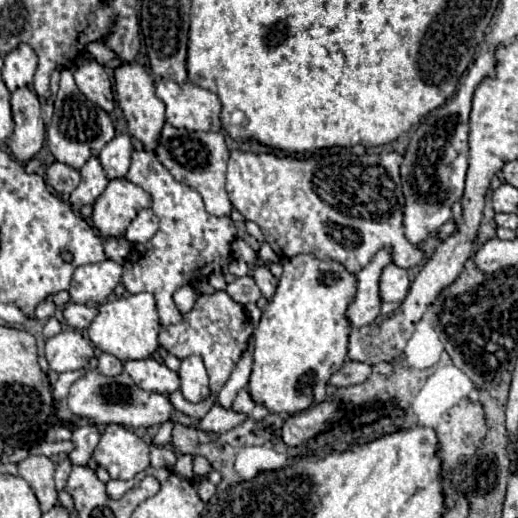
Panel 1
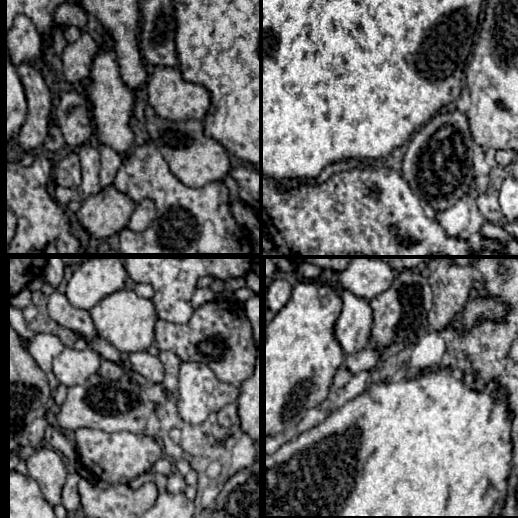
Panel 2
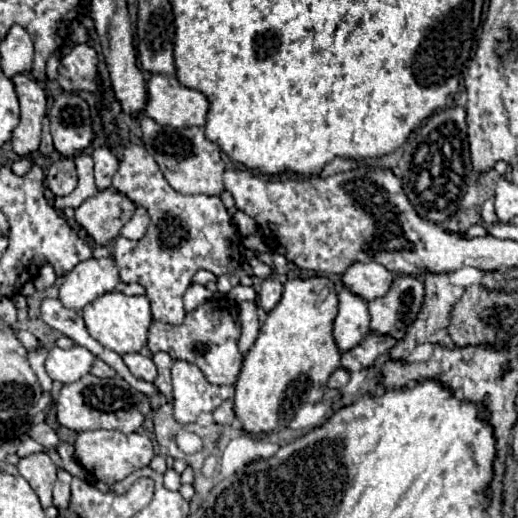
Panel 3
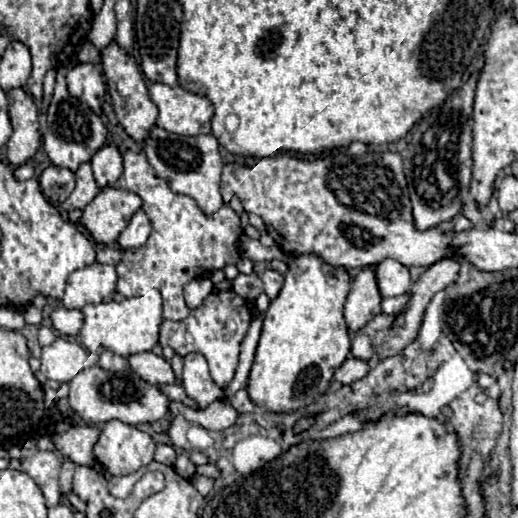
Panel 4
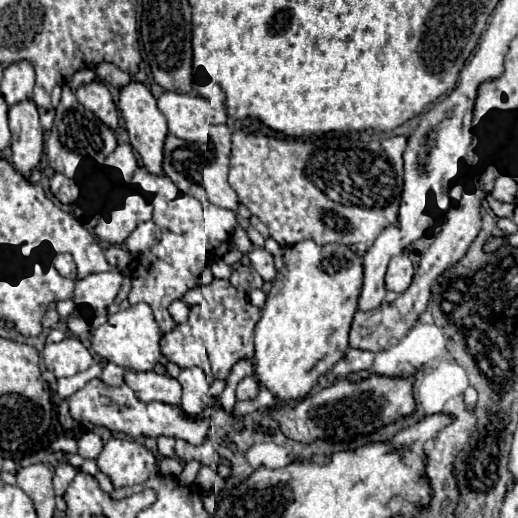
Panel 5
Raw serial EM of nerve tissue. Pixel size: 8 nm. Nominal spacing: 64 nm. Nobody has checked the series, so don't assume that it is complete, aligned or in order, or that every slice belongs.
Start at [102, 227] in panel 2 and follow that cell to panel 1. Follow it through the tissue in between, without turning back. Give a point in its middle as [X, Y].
[112, 213]

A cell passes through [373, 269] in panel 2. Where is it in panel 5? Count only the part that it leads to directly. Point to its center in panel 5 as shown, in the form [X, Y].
[400, 274]

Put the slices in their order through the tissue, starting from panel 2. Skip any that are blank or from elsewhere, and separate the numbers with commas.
2, 3, 4, 1, 5

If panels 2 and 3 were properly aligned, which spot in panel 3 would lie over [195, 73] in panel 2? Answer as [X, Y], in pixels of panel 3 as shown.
[189, 79]

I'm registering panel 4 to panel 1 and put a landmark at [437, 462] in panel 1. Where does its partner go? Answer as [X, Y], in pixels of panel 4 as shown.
[442, 457]

